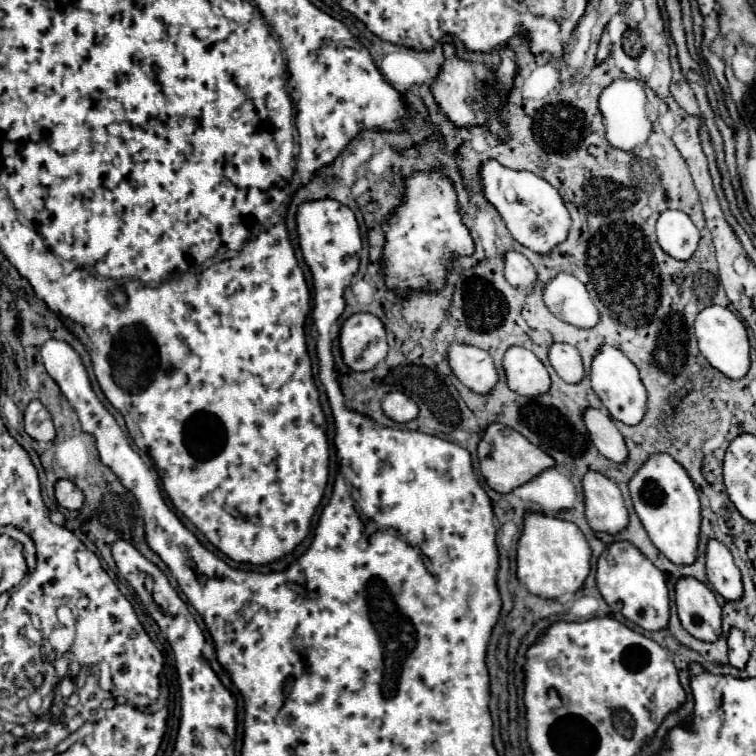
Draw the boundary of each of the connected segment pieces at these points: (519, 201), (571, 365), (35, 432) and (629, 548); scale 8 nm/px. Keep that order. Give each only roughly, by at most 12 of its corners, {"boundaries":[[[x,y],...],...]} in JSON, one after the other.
{"boundaries":[[[483,163],[487,201],[509,233],[547,255],[567,239],[557,189],[529,171]],[[567,343],[549,349],[549,361],[567,383],[585,375],[579,351]],[[41,401],[25,409],[25,431],[37,441],[53,441],[55,427]],[[631,543],[609,545],[597,587],[645,631],[669,625],[665,575]]]}

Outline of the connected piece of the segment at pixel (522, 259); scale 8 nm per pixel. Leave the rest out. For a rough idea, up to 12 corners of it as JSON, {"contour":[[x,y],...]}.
{"contour":[[517,251],[505,253],[505,277],[513,287],[533,287],[537,271]]}

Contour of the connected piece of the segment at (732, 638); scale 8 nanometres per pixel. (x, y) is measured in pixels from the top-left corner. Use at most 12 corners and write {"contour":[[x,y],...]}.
{"contour":[[741,629],[729,633],[729,663],[745,669],[749,651]]}

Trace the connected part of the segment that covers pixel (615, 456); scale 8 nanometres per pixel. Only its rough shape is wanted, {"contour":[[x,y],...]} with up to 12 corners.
{"contour":[[587,409],[587,431],[597,451],[613,463],[627,459],[625,439],[613,419]]}

